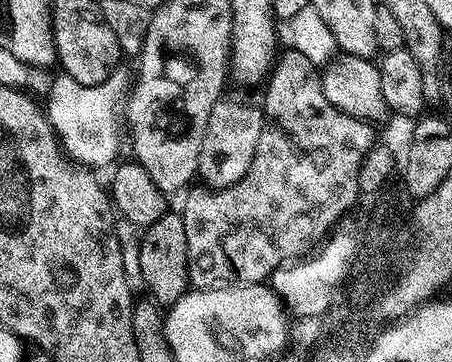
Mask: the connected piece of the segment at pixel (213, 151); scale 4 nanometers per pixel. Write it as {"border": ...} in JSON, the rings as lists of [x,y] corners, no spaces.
{"border":[[[222,101],[216,103],[211,109],[211,117],[207,117],[207,133],[203,133],[203,149],[199,149],[199,165],[197,166],[197,175],[200,182],[210,189],[220,189],[235,185],[251,169],[251,161],[255,157],[255,145],[259,145],[259,133],[263,115],[260,110],[253,107],[247,107],[239,103],[228,103]]]}

